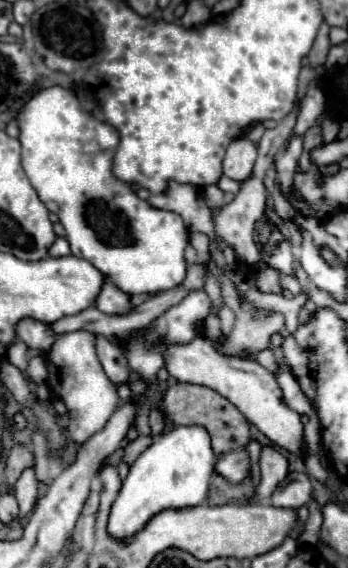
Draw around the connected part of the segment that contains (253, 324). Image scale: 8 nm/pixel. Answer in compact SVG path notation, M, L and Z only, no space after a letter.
M219 277L221 293L225 305L229 305L235 315L235 327L227 341L223 341L223 353L233 357L249 357L255 351L269 347L269 337L281 333L285 327L285 317L277 311L263 311L253 307L239 307L235 297L235 285L229 285L227 277Z

